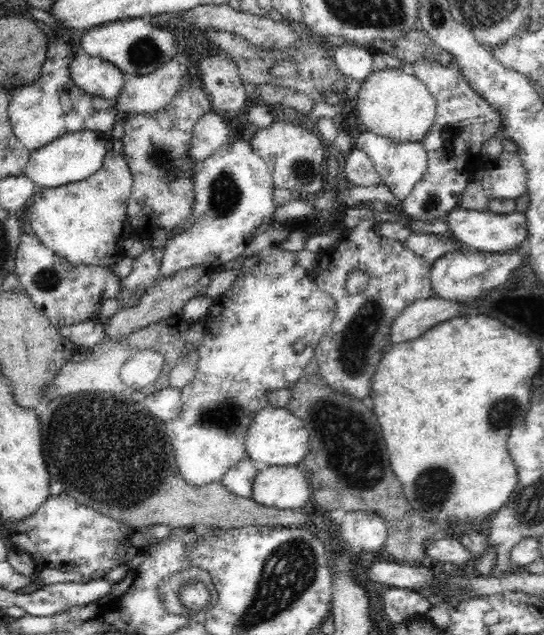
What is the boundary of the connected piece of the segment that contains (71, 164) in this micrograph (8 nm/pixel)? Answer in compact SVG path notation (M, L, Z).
M81 130L68 133L30 152L24 173L38 189L77 183L91 177L98 169L101 169L107 151L108 136L104 132Z

